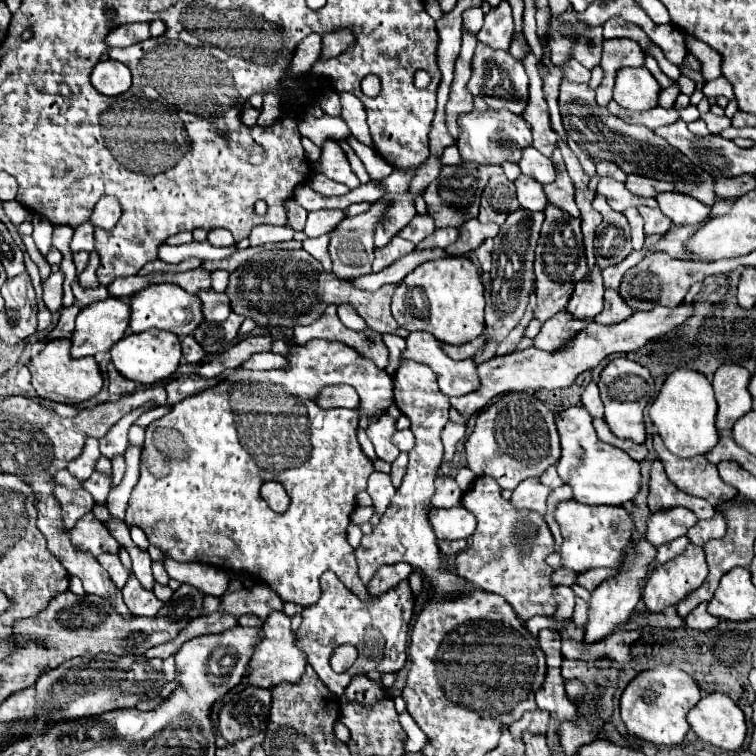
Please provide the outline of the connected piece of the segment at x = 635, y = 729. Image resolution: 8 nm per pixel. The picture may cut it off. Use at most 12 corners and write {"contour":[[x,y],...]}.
{"contour":[[670,665],[636,675],[622,693],[628,735],[680,745],[700,701]]}

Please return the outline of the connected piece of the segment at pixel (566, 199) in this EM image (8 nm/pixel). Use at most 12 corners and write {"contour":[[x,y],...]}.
{"contour":[[560,151],[552,163],[558,181],[544,185],[548,203],[580,217],[574,203],[574,185],[566,173]]}

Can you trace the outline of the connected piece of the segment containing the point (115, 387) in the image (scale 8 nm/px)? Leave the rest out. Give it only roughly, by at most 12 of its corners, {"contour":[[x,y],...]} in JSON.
{"contour":[[108,365],[110,395],[122,397],[136,391],[136,383]]}

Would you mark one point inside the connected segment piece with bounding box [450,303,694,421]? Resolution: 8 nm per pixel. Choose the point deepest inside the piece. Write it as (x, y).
(525, 372)

